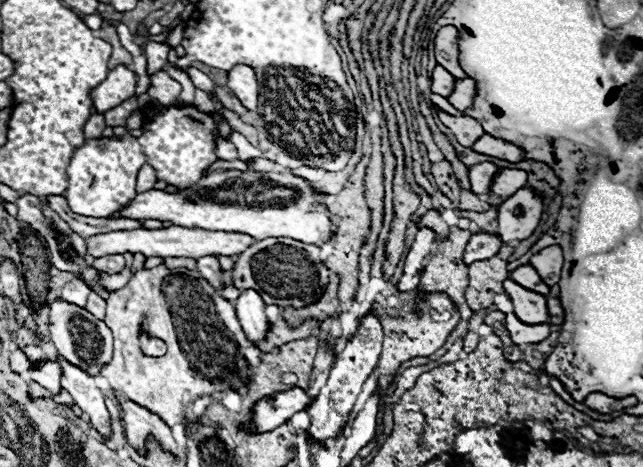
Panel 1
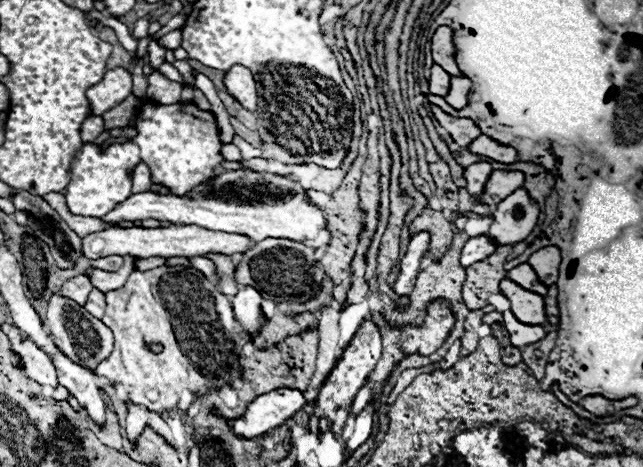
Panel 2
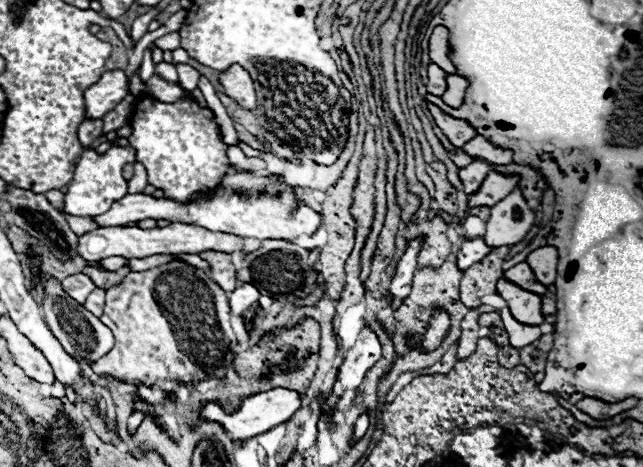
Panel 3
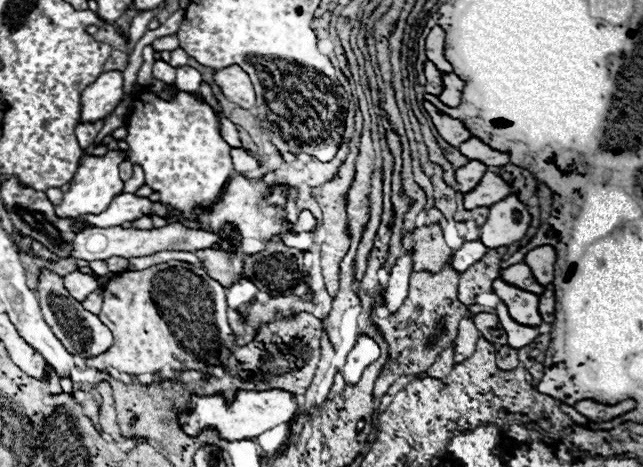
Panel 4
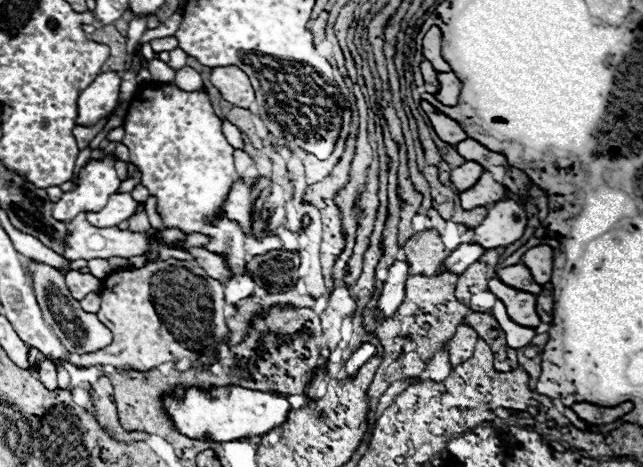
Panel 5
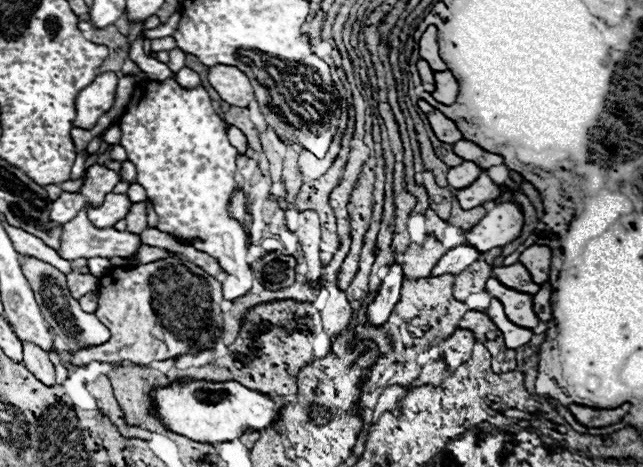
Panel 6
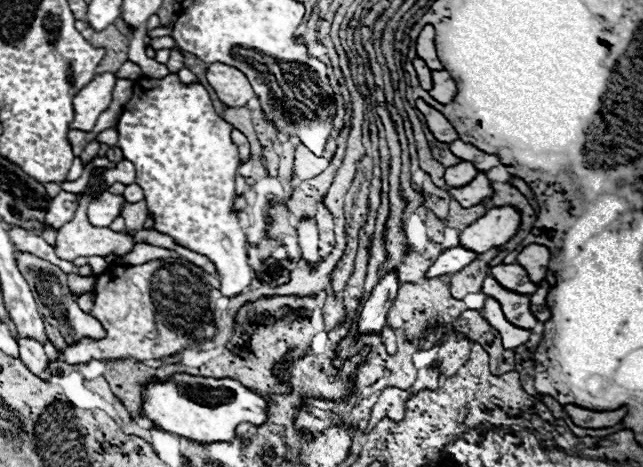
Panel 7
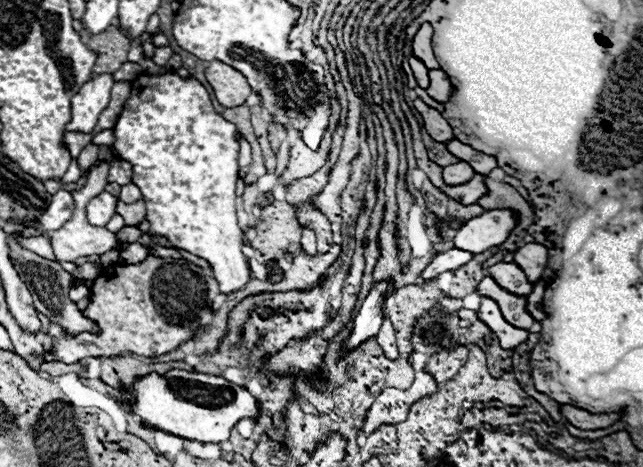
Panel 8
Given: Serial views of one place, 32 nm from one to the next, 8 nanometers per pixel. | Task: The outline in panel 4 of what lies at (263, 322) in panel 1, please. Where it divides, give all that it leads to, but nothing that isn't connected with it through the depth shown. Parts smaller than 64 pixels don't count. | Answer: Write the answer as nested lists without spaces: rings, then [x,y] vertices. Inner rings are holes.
[[[238,278],[238,280],[228,288],[226,300],[228,300],[228,306],[240,308],[244,302],[252,300],[254,296],[256,296],[256,286],[254,286],[248,278]]]

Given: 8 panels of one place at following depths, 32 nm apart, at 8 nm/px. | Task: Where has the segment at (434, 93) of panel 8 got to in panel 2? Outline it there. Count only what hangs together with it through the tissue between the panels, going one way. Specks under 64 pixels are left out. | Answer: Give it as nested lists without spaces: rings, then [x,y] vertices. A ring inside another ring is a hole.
[[[452,76],[452,78],[450,78],[450,90],[448,90],[448,94],[444,96],[444,100],[446,100],[452,108],[456,108],[456,110],[464,108],[466,98],[468,98],[468,92],[470,92],[470,86],[472,86],[472,82],[470,82],[468,78],[464,78],[464,76]]]

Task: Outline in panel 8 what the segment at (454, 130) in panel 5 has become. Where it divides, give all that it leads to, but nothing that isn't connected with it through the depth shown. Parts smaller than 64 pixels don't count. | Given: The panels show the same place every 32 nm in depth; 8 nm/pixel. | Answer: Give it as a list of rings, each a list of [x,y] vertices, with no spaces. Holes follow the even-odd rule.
[[[420,98],[414,100],[414,108],[420,112],[422,120],[424,120],[424,128],[426,132],[436,140],[436,142],[448,142],[454,138],[450,124],[440,116],[440,112],[436,112],[434,108],[426,106]]]

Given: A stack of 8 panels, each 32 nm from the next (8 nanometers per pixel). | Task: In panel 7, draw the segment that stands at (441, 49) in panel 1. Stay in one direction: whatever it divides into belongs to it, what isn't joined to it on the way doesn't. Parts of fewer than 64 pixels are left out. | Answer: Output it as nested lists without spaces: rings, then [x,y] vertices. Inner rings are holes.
[[[426,24],[422,28],[422,32],[418,34],[416,38],[416,54],[418,58],[422,58],[426,62],[426,66],[430,70],[436,70],[436,68],[442,68],[438,56],[436,56],[436,50],[434,50],[434,28],[432,24]]]

